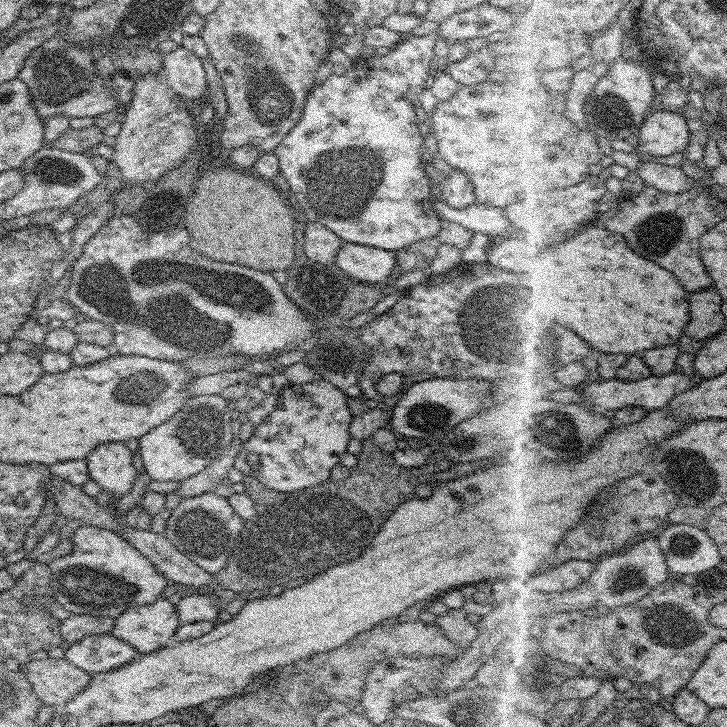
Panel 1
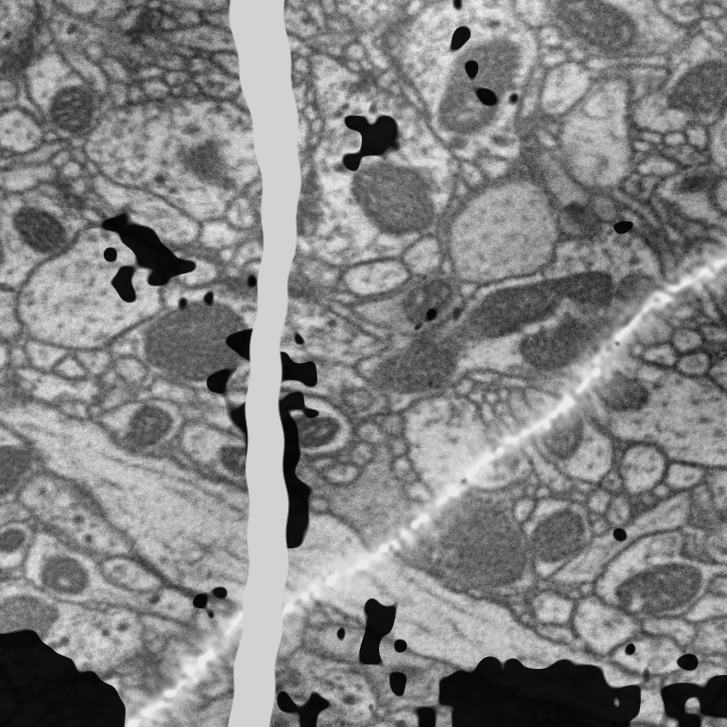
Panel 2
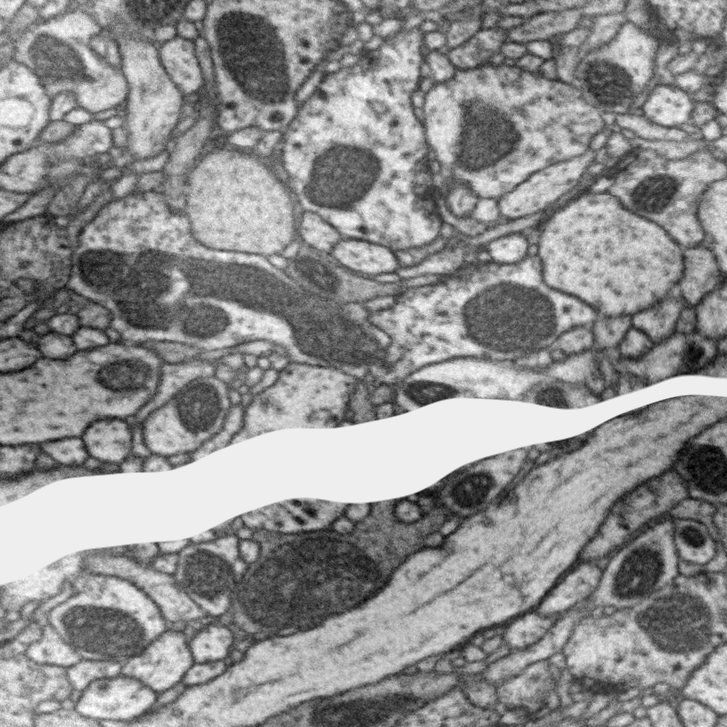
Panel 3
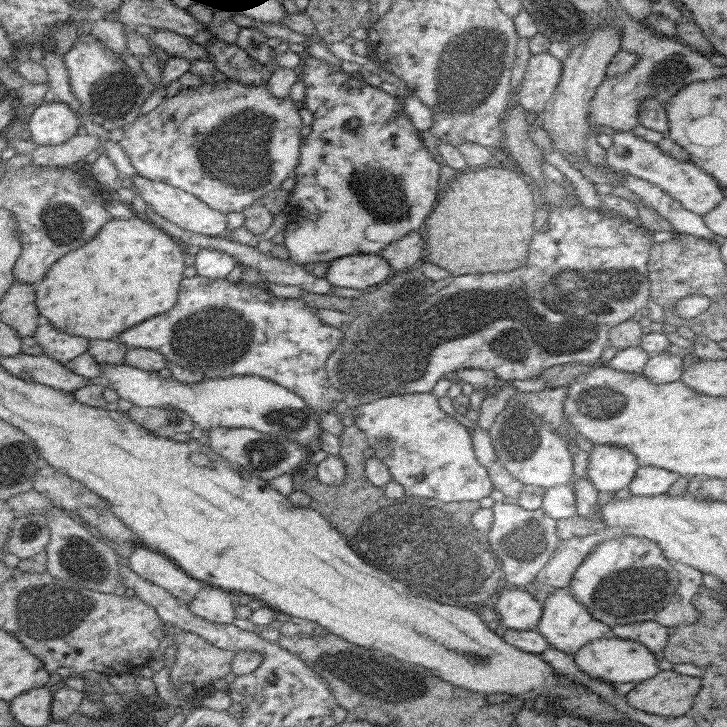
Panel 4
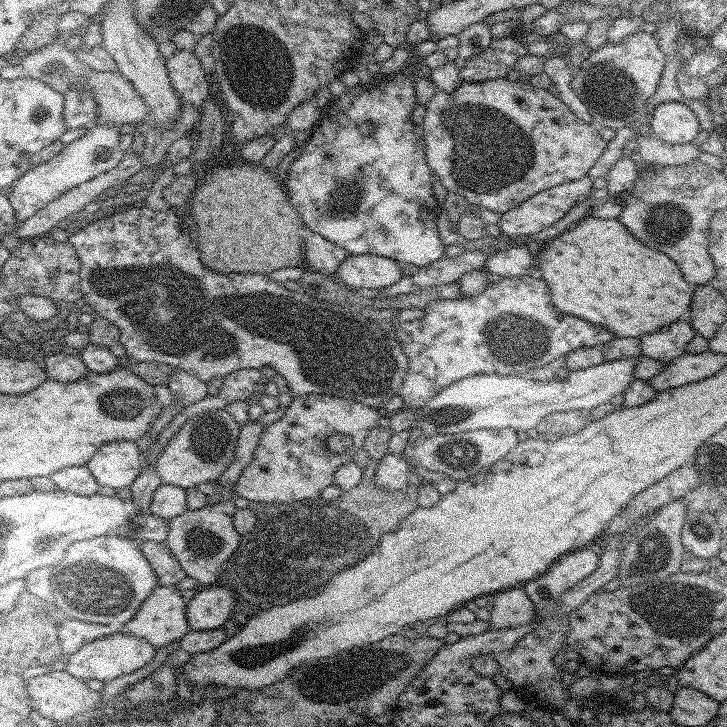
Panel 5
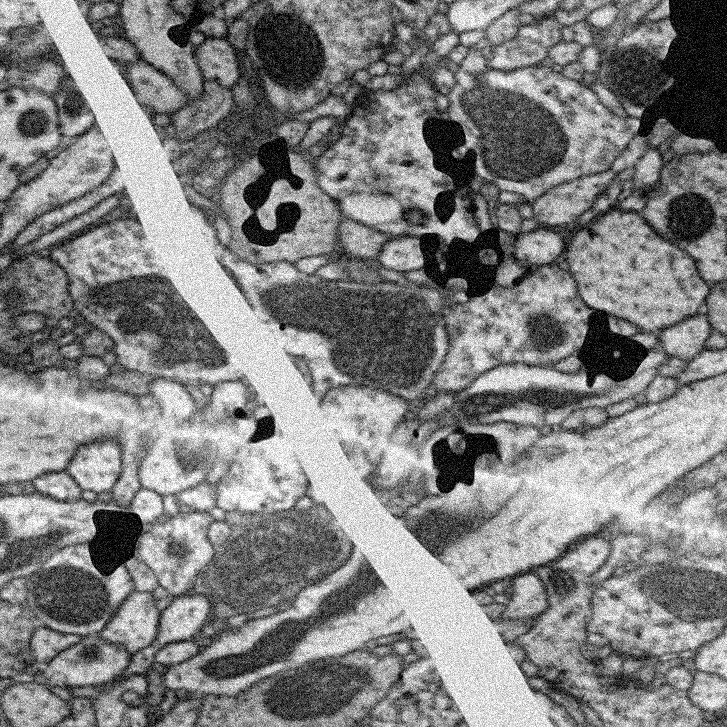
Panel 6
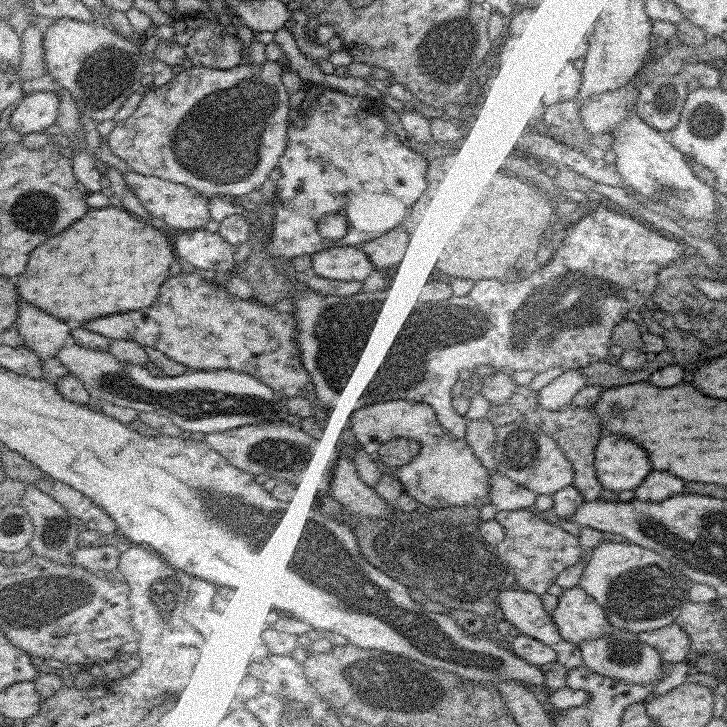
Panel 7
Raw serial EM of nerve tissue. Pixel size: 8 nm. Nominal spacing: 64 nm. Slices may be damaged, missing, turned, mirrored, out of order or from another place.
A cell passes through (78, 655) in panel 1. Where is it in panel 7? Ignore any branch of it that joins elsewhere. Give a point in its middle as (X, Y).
(624, 656)

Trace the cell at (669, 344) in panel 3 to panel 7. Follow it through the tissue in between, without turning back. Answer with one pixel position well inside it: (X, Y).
(24, 361)

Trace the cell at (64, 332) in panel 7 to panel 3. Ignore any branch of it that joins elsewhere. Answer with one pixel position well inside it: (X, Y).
(657, 322)

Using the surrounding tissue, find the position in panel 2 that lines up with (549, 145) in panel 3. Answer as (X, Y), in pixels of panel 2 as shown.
(141, 171)

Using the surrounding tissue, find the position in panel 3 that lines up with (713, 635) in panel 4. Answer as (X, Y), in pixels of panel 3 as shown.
(21, 674)

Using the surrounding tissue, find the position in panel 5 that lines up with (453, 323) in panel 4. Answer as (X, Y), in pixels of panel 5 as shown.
(273, 323)

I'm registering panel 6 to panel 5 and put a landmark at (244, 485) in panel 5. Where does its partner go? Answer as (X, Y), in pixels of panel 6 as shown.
(219, 494)

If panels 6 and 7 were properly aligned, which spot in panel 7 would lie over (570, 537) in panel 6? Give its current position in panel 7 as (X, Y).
(159, 546)

